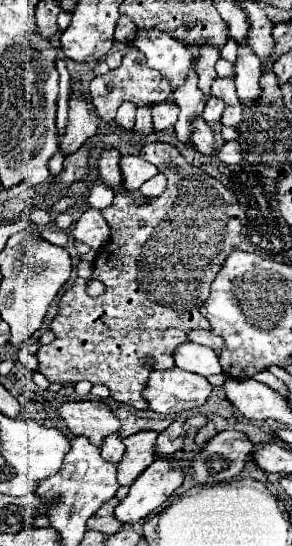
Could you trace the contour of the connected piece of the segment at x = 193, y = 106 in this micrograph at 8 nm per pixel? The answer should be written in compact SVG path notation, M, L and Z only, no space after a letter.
M194 67L190 71L188 79L184 81L184 85L174 91L172 99L180 107L180 117L178 117L176 125L174 125L176 137L184 145L188 145L188 137L192 135L192 131L190 131L192 129L192 121L196 117L200 117L200 113L204 111L204 105L206 105L206 99L200 95L200 89L196 85L196 71L194 71Z

